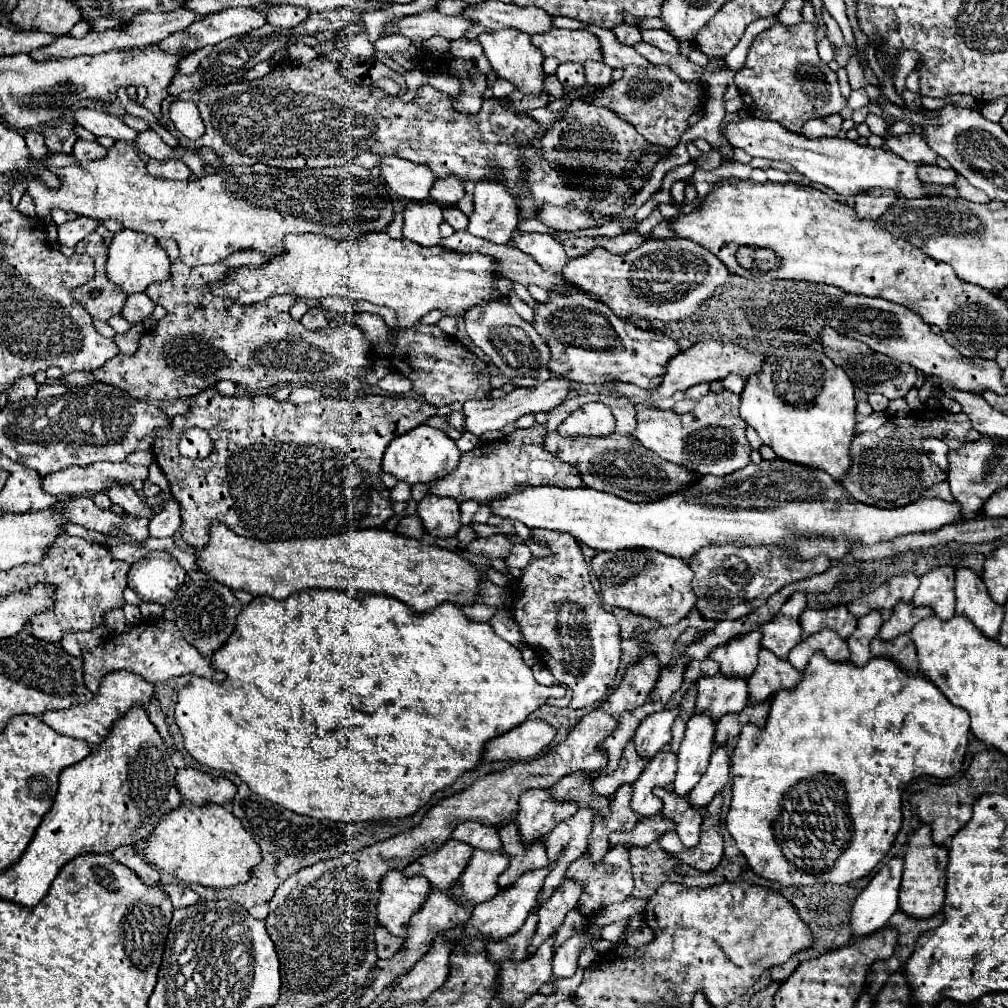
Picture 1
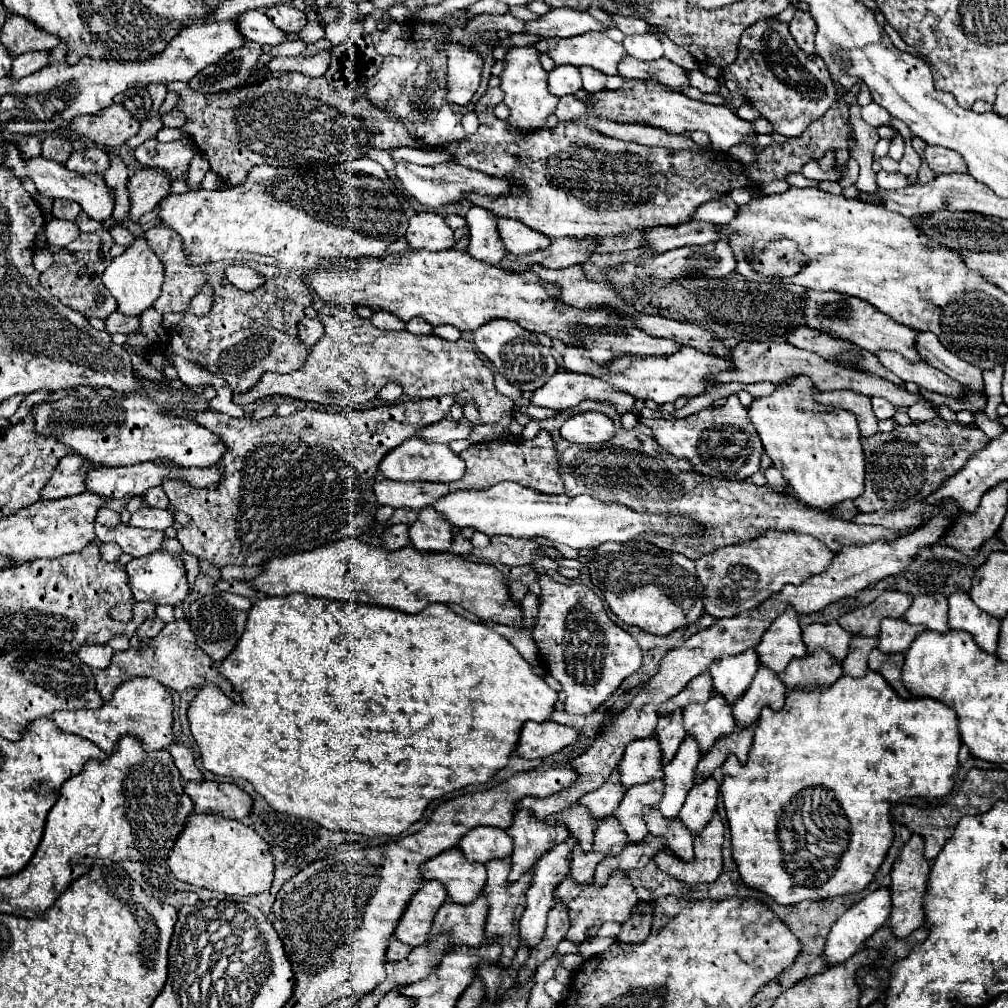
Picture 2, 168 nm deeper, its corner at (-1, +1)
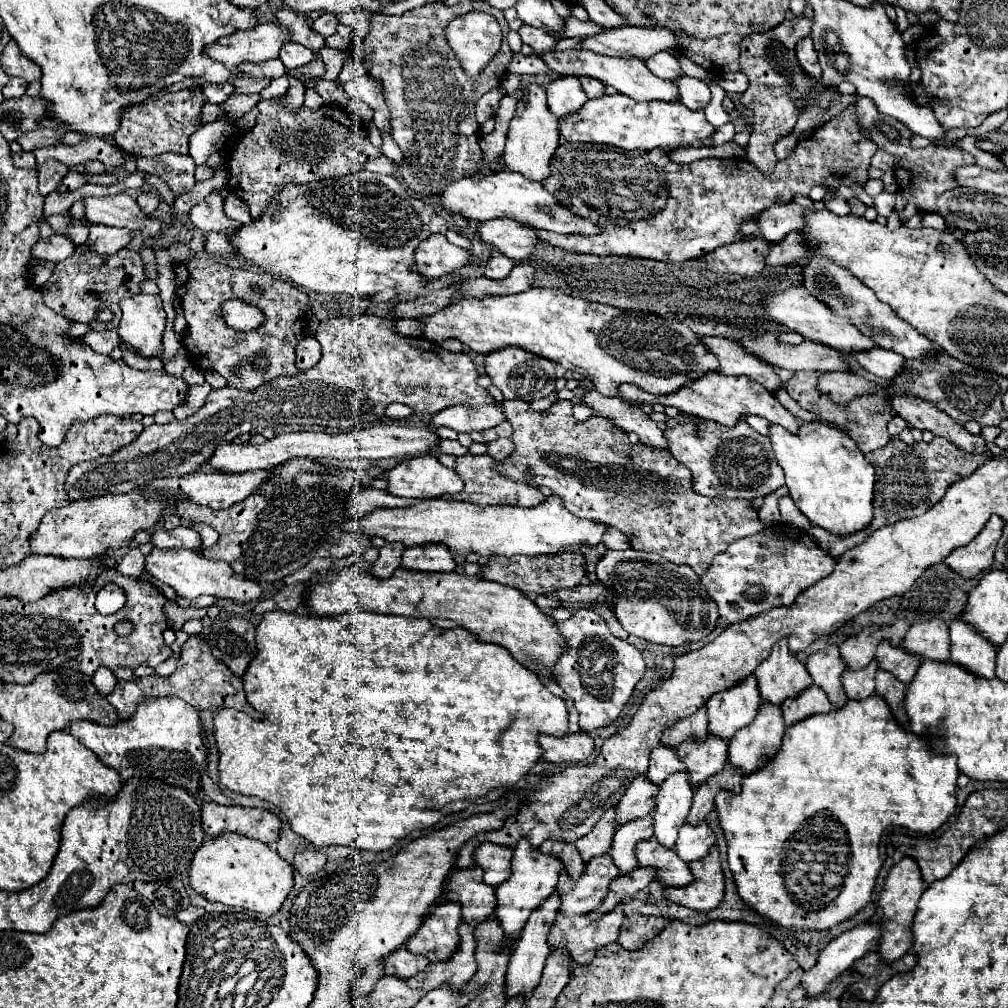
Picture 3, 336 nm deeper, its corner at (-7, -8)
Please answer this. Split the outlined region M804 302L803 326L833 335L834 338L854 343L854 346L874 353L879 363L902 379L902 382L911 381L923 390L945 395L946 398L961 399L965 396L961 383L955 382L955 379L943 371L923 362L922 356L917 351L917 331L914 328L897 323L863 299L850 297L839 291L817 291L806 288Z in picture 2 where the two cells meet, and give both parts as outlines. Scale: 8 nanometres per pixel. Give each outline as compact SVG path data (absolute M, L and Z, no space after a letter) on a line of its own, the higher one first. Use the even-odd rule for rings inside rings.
M806 288L804 302L803 326L854 343L854 346L872 353L880 350L895 351L895 354L902 355L910 362L923 362L922 356L917 351L917 331L897 323L867 301L839 291L817 291Z
M880 350L874 353L879 363L886 370L892 371L902 382L911 381L923 390L945 395L946 398L961 399L965 396L964 387L955 382L943 371L934 368L926 362L910 362L895 351Z

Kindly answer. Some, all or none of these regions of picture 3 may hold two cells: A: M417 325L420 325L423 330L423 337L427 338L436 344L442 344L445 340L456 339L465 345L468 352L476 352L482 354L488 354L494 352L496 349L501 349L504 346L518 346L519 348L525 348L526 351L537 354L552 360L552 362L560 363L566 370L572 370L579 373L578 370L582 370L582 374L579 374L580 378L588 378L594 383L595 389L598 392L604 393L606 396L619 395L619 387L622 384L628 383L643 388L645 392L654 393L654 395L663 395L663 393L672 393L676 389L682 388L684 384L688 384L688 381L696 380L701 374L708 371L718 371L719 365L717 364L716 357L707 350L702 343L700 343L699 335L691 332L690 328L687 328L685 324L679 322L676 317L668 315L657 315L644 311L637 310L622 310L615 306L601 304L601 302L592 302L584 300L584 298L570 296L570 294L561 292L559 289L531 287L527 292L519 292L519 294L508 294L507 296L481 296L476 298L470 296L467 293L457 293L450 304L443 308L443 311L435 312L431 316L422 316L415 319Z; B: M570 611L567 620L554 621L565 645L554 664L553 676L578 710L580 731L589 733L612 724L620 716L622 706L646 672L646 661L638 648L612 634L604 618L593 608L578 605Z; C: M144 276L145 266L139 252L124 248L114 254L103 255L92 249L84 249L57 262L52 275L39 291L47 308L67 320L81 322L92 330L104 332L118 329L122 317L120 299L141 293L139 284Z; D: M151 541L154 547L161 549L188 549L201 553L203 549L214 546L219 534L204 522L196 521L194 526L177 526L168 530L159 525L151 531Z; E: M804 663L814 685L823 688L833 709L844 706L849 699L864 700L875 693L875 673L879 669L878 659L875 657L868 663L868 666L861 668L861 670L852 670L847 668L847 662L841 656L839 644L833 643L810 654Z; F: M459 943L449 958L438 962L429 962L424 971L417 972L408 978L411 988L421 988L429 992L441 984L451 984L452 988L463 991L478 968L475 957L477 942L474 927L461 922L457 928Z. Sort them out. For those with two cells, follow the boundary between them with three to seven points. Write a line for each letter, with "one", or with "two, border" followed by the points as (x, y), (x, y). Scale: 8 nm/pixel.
A: one
B: one
C: one
D: two, border (191, 528), (200, 536), (200, 545), (203, 548)
E: two, border (846, 667), (840, 679), (844, 693), (849, 698)
F: one

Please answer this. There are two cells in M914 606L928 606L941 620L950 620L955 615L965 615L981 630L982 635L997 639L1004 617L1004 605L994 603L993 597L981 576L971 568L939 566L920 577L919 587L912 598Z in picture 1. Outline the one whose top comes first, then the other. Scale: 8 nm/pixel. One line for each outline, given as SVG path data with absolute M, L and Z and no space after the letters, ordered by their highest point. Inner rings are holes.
M939 566L923 574L912 604L931 607L941 620L953 618L956 615L955 571L951 566Z
M971 568L955 571L956 615L970 618L982 635L997 639L1004 617L1004 605L994 603L981 576Z

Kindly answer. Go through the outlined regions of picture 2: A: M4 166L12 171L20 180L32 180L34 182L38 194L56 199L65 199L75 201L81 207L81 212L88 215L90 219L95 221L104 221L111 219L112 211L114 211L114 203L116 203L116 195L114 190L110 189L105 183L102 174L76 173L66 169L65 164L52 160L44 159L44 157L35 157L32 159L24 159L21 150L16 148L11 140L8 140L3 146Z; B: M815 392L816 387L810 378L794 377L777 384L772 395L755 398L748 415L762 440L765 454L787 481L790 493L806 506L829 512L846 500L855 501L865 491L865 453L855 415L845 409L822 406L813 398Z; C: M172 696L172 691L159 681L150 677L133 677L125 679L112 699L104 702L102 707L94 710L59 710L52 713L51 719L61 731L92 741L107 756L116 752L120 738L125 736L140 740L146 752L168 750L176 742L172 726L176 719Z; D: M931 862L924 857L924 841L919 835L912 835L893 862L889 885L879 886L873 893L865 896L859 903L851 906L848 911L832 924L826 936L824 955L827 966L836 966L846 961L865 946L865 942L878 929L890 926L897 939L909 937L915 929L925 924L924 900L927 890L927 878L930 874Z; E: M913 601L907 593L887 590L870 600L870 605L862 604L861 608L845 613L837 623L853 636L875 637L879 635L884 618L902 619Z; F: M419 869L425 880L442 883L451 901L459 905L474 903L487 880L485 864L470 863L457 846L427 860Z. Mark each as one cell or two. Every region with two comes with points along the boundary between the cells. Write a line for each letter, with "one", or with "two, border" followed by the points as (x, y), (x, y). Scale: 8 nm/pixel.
A: one
B: one
C: one
D: two, border (886, 887), (891, 899), (891, 911), (887, 919), (887, 925)
E: one
F: one

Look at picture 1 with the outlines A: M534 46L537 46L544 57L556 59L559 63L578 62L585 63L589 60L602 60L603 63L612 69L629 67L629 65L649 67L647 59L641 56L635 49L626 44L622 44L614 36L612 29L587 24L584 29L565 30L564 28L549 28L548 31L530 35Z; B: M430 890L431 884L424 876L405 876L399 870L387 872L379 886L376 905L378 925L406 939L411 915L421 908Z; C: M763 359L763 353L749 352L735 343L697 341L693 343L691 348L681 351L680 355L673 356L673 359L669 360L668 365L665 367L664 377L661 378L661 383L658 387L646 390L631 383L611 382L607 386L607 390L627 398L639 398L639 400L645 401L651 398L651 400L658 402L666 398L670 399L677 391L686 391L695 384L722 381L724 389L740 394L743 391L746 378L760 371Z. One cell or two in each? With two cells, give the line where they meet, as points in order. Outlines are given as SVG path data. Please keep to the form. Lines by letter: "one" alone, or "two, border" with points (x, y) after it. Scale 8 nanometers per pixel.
A: two, border (584, 29), (590, 31), (598, 40), (602, 59)
B: one
C: two, border (745, 379), (731, 372), (721, 380)

